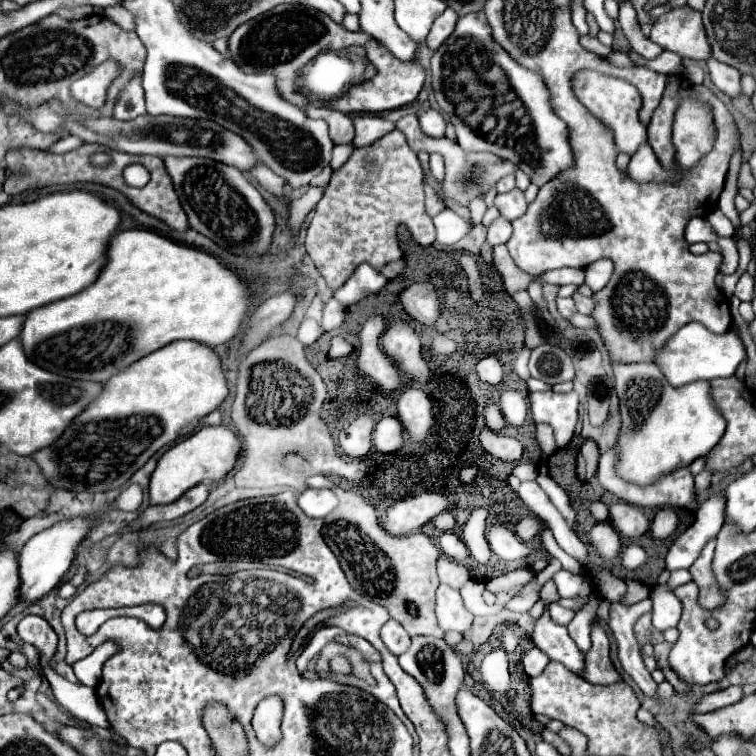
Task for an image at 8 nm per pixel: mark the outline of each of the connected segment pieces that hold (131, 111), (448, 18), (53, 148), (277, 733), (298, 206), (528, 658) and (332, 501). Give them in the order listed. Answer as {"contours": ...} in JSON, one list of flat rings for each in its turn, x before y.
{"contours":[[[134,75,134,77,128,81,128,85,120,91,112,115,118,117,120,121,130,121,130,117,138,117,138,115,142,115,142,113,146,113,142,77,140,77,140,75]],[[448,7,448,9,434,21,434,25,432,25,432,29,430,29,428,37,426,37,426,45,428,45,432,51,436,51,436,49,452,35,452,31,456,29,456,21,458,21,456,11]],[[62,137,56,143,52,143,46,151,48,153,66,153,70,149,76,149,78,145,82,145,82,141,78,141,78,137]],[[268,695,262,699,254,711,252,717,252,729,256,733,256,739,266,745,274,747,282,739,280,723,282,723,282,707,284,701,280,695]],[[310,187,300,199,290,203,290,227,292,227,292,231,300,229,302,221,316,207,316,203,320,201,322,195,324,195,324,191,320,187]],[[534,647,532,651,528,651,528,653,524,655,522,663,524,663,524,671,526,671,530,677,536,677,536,675,540,675,540,673,544,671,544,667,550,663,550,659,548,659,546,653,542,653,540,649]],[[306,489,298,495,298,505,306,515,322,519,338,505,338,497,332,489]]]}

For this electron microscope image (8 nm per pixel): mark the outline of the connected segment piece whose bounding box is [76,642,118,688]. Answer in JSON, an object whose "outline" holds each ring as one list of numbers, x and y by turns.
{"outline":[[105,642,102,647,98,647,92,655,84,657,82,661,76,663,76,677,78,681,86,686,96,688,101,681,104,661,118,652,118,646,114,642]]}

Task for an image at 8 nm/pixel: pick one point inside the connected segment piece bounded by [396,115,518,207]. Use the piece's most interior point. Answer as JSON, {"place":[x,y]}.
{"place":[468,175]}

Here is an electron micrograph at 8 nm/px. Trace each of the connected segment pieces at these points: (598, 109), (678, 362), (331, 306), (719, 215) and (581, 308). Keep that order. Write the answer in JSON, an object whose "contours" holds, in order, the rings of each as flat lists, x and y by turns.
{"contours":[[[578,71,572,77,572,89,574,89,574,95,578,97,578,101,582,105,586,105,586,109,596,119,600,119,606,127,612,129,614,143,620,153,634,155,636,149,648,141,646,125,642,125,638,119,638,111,642,107,642,97,634,85,630,85,628,81,622,81,618,77,612,77,612,75,602,75,598,71]],[[688,323,666,343,662,351,658,351,654,363,662,369,670,385,680,387,698,379,710,381,716,377,732,377,744,359,746,359,746,347,736,331,726,331,716,335,700,323]],[[334,297,324,307,324,327,326,331,338,329,344,323,344,305,334,301]],[[716,209,710,217,708,217,708,221,712,223,712,227,714,227,714,231,720,235,720,237,734,237,734,225,728,221,728,217,720,211,720,209]],[[574,293,572,297,574,297,574,303,576,303,578,313,584,313,584,315,590,315,590,313,592,313,594,301,592,301,590,297,584,297,584,295,580,295,580,293]]]}

